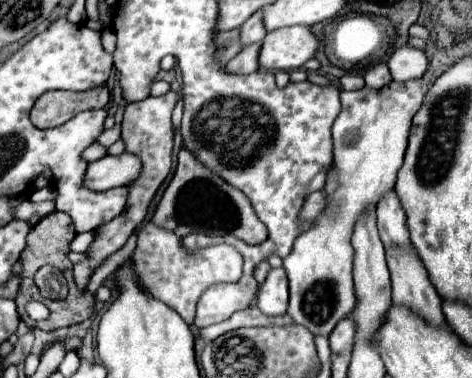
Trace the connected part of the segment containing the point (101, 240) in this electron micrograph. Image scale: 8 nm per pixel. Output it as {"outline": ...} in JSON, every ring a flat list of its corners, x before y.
{"outline":[[166,92,162,96,148,96,146,100,140,100,140,102,132,102,126,106,126,112,124,112,124,120,122,120,122,140,126,142,126,150,136,154,140,160,142,160,142,174,136,182,132,182,128,188,130,188,130,196,128,196,128,204,126,204,126,210,110,220,108,224,100,226,96,230,96,240,94,244,90,246,88,250,88,260,86,262,80,262,74,266,74,278,76,278,76,284,78,286,86,286,94,268,104,260,108,258,110,254,114,254,116,250,120,250,126,240,132,236,132,232,142,224,142,220,146,218,148,214,148,206,156,194,156,190,160,188,160,184,166,180,166,176,170,174,170,168,172,168,172,138,174,138,174,132,172,132,172,110,176,106,176,102,180,100,182,96,178,92]]}

